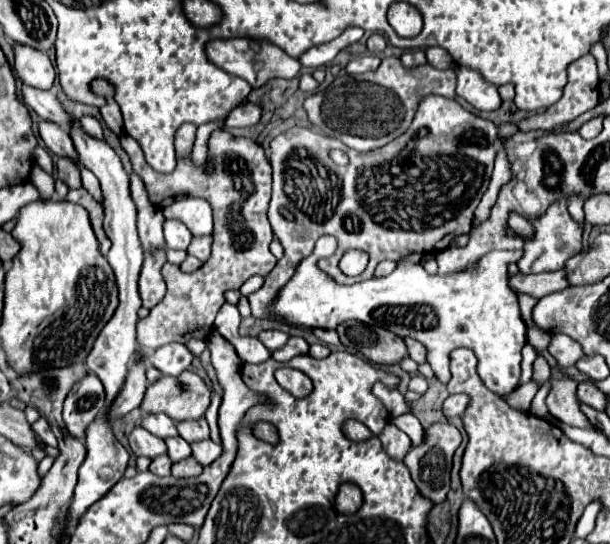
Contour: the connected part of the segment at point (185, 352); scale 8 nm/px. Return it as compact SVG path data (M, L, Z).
M171 343L155 349L147 359L163 375L181 375L181 371L185 371L191 365L193 355L185 345Z

